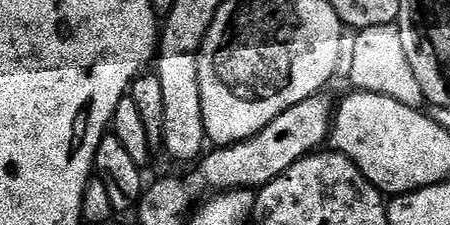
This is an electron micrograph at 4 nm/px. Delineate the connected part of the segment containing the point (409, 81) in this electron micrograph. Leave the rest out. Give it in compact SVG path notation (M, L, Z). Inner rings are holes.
M396 24L368 27L356 32L352 74L348 80L357 91L382 93L411 108L421 109L426 102L421 87L406 62L400 28Z

